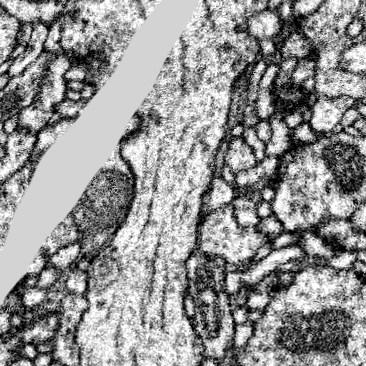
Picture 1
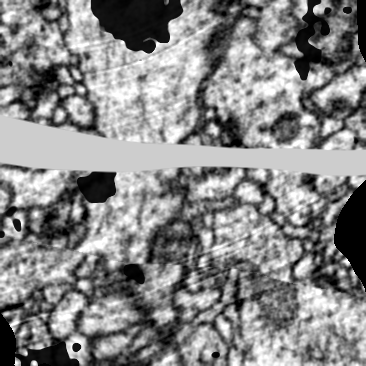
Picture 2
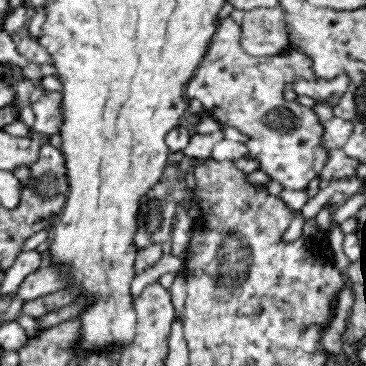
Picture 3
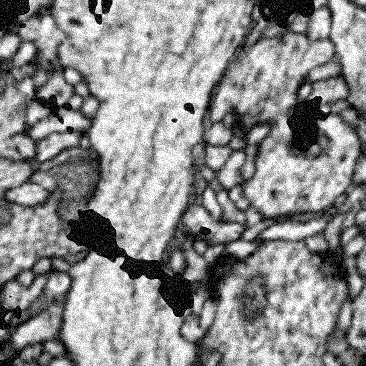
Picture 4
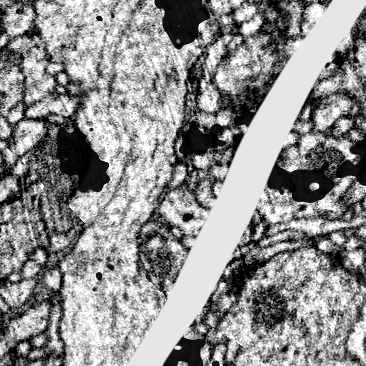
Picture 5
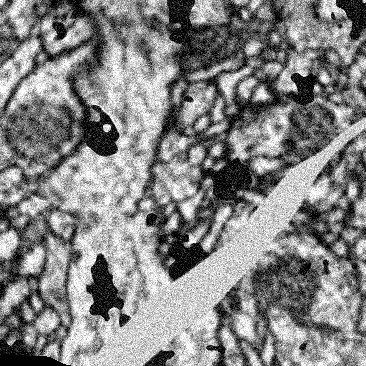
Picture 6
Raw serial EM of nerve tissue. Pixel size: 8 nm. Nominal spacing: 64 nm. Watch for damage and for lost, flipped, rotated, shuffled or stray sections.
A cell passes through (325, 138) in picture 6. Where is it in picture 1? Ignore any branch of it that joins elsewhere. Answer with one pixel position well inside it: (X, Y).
(328, 177)

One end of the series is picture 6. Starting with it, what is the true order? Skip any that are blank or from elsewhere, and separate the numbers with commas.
6, 1, 5, 4, 3, 2

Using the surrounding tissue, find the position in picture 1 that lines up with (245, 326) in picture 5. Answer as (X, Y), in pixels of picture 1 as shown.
(270, 347)

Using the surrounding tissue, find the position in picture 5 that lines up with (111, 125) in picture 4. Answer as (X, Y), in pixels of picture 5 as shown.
(90, 115)

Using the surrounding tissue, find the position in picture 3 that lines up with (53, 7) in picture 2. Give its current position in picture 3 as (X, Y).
(25, 8)

